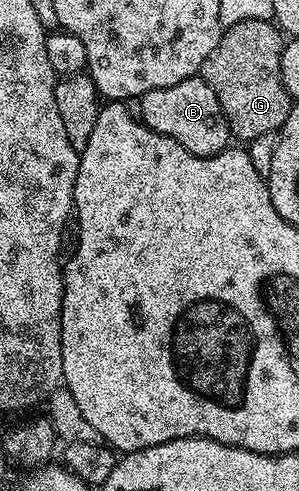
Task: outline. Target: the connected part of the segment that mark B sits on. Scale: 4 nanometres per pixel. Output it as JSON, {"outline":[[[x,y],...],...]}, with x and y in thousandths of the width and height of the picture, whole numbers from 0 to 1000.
{"outline":[[[666,153],[609,161],[609,169],[582,169],[582,177],[528,177],[515,185],[488,185],[488,193],[462,202],[462,214],[462,238],[478,255],[502,259],[502,267],[528,267],[528,275],[582,283],[582,291],[609,291],[609,299],[649,316],[712,320],[766,301],[763,253],[756,234],[742,234],[729,193],[702,185],[702,177]]]}

